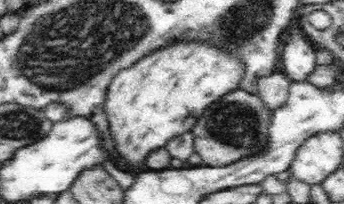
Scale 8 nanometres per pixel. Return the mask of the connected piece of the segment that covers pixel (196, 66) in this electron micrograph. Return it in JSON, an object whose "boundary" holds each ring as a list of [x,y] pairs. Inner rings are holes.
{"boundary":[[[177,42],[143,58],[128,69],[122,69],[109,83],[101,105],[110,131],[112,150],[120,157],[120,163],[130,171],[142,169],[156,149],[165,148],[170,139],[191,132],[202,113],[205,113],[207,105],[222,97],[222,94],[238,89],[237,83],[242,74],[242,64],[236,58],[226,55],[226,52],[214,48],[212,44],[196,42]]]}

